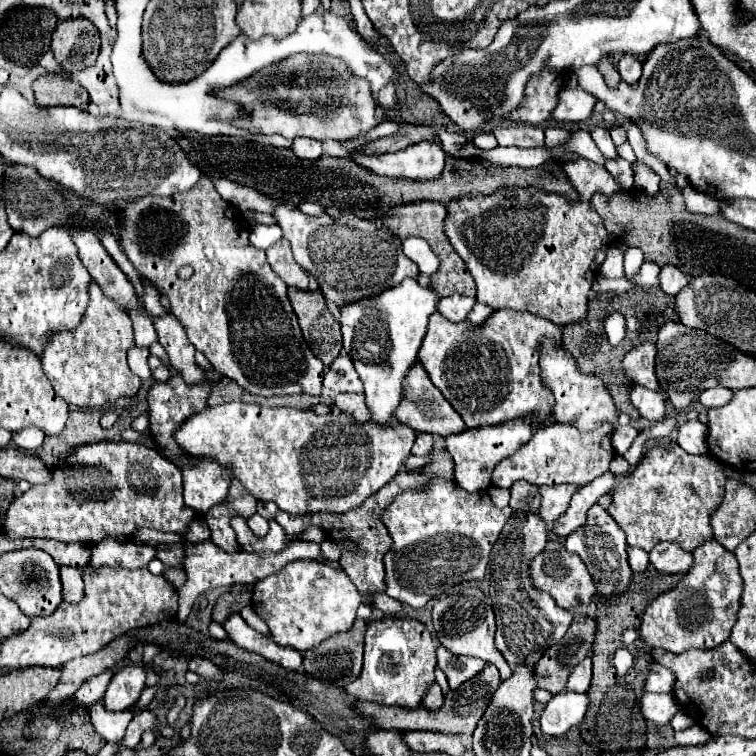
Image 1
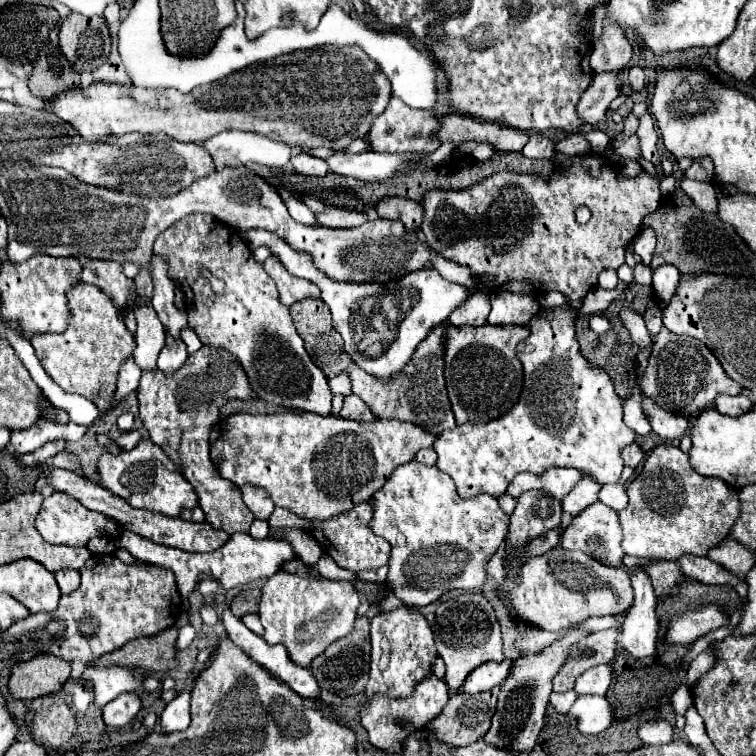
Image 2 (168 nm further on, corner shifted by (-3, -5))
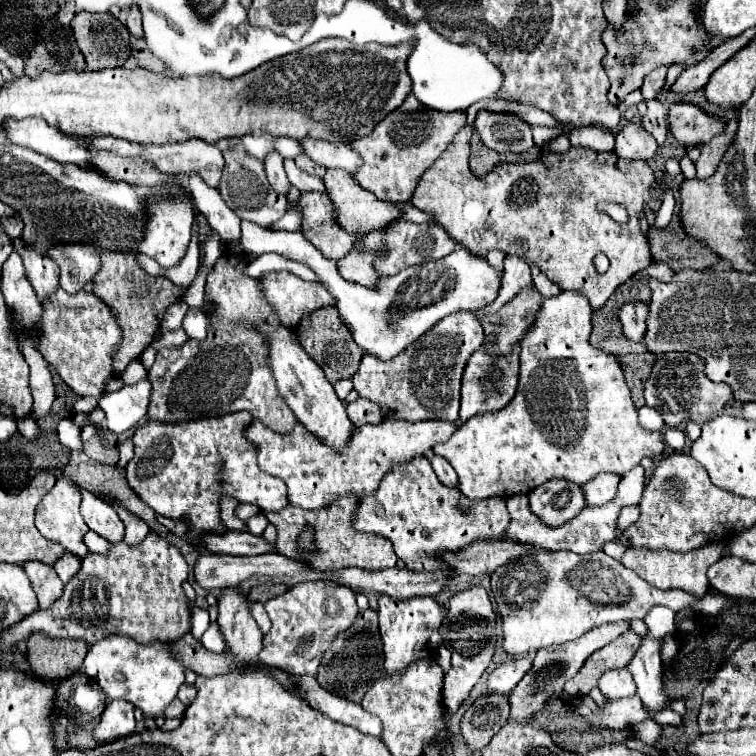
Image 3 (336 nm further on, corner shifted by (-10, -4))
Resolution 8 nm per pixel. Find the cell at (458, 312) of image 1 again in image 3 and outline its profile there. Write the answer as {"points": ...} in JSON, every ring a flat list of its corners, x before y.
{"points":[[507,256,504,260,504,275,503,286,499,290,499,296,495,302,491,302,489,306,485,306,481,310,481,314,489,314,489,312,497,312,503,304,507,304,521,288,527,288,531,286,531,270,529,270,529,264,519,258,519,256]]}

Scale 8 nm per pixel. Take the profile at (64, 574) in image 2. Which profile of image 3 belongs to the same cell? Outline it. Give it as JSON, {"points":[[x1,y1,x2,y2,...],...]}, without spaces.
{"points":[[65,552,63,558,59,558,59,562,55,562,53,568,55,568,57,576,61,578,61,582,69,582,75,576,75,572,79,570,79,566,81,566,81,558,71,552]]}

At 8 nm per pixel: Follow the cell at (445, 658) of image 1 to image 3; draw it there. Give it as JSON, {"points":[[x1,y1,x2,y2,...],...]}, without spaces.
{"points":[[529,656,519,658,519,660,511,660,511,662,503,662,501,666,497,666,493,670,493,674,487,680,489,692,509,694,519,684,519,680,527,674,527,670,531,666,533,666,533,660]]}

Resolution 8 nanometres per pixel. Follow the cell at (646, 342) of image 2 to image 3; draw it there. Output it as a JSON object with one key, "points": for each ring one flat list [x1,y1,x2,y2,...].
{"points":[[627,302,619,310,619,322,623,326,625,338,631,342,641,342,647,328,647,304,645,302]]}

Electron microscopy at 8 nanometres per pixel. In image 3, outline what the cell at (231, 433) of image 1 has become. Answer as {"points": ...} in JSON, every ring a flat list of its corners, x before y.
{"points":[[253,420,253,424,245,430,245,436,259,448,259,468,287,484,289,504,305,510,319,510,345,494,355,494,357,498,369,496,379,488,379,482,391,470,393,462,407,462,415,456,423,456,433,448,433,444,451,438,457,428,457,422,383,420,377,426,367,424,353,428,351,440,341,454,335,454,333,448,319,442,303,424,297,424,293,434,281,436,259,420]]}

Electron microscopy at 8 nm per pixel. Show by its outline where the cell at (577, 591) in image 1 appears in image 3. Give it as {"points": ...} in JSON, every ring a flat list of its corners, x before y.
{"points":[[547,550,519,556,491,574,491,590,503,622,503,650,515,658,545,646,571,642,605,622,643,620,651,606,667,606,675,612,693,608,697,614,717,616,731,608,733,602,733,598,725,594,709,592,703,598,695,598,679,588,657,590,603,550,585,556]]}

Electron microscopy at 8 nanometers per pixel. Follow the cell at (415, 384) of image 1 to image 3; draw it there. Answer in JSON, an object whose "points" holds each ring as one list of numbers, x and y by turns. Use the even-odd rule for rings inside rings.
{"points":[[455,312,439,320,427,334,417,338,403,354,391,362,383,362,371,354,365,354,359,370,353,376,353,384,359,396,379,404,385,420,451,420,459,418,459,388,467,360,483,342,483,328,473,312],[435,398,435,408,429,408,429,400],[443,398,443,400,439,400]]}

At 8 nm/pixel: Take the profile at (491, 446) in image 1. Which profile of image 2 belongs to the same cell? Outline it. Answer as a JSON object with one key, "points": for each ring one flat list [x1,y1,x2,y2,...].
{"points":[[552,307,546,309,542,317,534,317,530,321,532,333,524,343,518,345,518,357,524,365,524,389,520,393,518,403,504,417,484,425,466,423,444,431,436,439,436,467,454,479,460,497,474,497,478,493,500,497,516,473,542,473,548,467,576,467,588,471,600,485,620,481,624,467,620,449,624,445,634,443,636,433,628,429,622,421,622,401,616,395,610,377,600,367,590,365,580,355,578,341,574,335,574,317,574,311]]}

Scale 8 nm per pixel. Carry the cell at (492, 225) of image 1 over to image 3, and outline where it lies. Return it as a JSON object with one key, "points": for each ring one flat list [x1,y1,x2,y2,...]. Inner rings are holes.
{"points":[[471,124,463,126,463,130,455,134,455,138,451,140,451,146,443,152,443,158,439,158,423,174,411,200,411,204,417,206,419,210,435,214,437,224,443,226,451,234,451,238,459,242,463,248,467,248,473,254,487,254,493,248,503,250,505,254,517,254,523,260,537,264,541,272,561,290,577,290,585,294,593,310,599,310,607,302,607,298,617,290,617,286,621,286,633,274,649,266,651,262,649,242,639,228,637,212,643,210,645,202,655,212,659,208,659,202,653,198,655,174,647,162,625,160,615,152,597,152,591,148,571,146,567,152,561,152,561,154,543,152,541,160,535,160,535,162,495,166,487,176,477,178,471,174,467,164,467,154,471,150,471,134,473,134],[601,200,619,202,627,210,629,222,619,224,607,214,599,212,595,206],[517,240,527,240,527,252,515,246],[599,252,603,252,611,262,605,274,599,274,593,264,593,258]]}

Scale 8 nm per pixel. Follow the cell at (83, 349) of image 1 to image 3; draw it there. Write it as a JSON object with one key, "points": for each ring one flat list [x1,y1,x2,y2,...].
{"points":[[57,290,51,302,43,304,43,338,39,352,43,358,57,368,63,382,79,396,101,396,111,374,111,354,121,342,121,328,113,318,111,310,93,294,81,290,67,294]]}

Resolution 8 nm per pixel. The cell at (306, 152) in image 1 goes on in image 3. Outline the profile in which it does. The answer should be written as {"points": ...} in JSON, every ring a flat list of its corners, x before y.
{"points":[[305,154,297,156,297,158,295,158,295,162,297,162,297,166,299,166,301,170,305,170,307,174,315,174,315,176,319,176,319,178,325,174,325,168,323,168,323,166,319,166,317,162,313,162,311,158,307,158]]}

